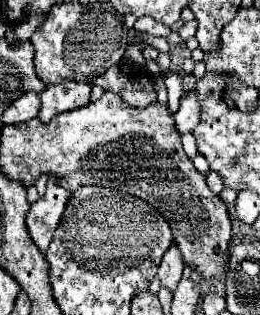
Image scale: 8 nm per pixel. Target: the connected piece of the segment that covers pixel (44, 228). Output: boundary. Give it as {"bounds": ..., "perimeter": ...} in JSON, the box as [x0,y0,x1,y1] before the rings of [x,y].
{"bounds":[26,178,72,252],"perimeter":[[[50,178],[48,186],[46,186],[46,194],[30,206],[30,212],[26,216],[28,232],[42,252],[46,252],[46,248],[52,240],[52,234],[54,234],[56,226],[60,224],[64,206],[70,196],[72,194],[68,190],[64,190],[56,182],[56,178]]]}

